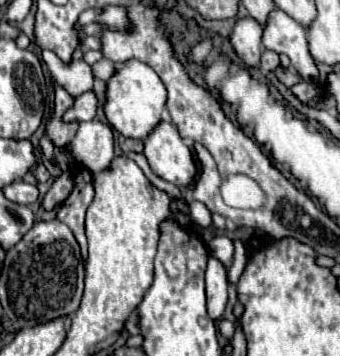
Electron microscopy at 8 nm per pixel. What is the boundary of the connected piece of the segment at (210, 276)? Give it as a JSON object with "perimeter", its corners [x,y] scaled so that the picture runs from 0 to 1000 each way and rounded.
{"perimeter":[[[621,722],[603,772],[603,812],[609,812],[609,879],[626,902],[638,902],[656,885],[668,857],[674,801],[662,767],[668,767],[662,750],[632,722]]]}

